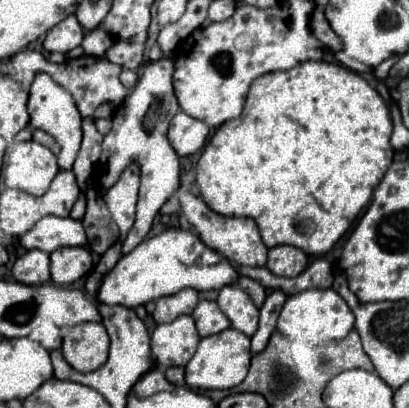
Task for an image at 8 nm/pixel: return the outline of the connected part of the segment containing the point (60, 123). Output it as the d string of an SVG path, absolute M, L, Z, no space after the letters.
M39 73L31 85L29 91L29 115L31 115L31 127L33 129L41 129L49 135L53 135L57 139L57 143L61 145L61 151L57 155L59 159L59 169L71 169L77 157L77 151L81 147L81 139L83 139L83 131L81 131L81 113L75 105L75 99L61 87L57 85L47 73Z

